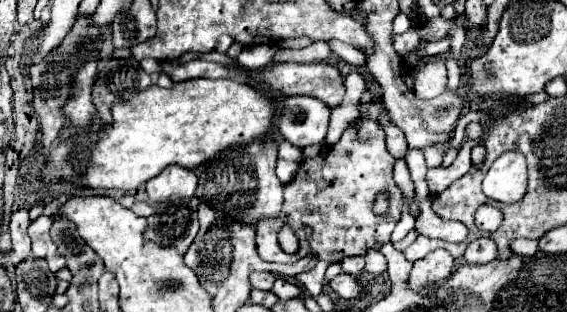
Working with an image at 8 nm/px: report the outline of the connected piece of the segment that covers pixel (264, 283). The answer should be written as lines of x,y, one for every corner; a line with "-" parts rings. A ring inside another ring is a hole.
254,271
254,273
250,273
250,283
252,283
252,289
270,291
270,289
272,289
274,279
276,279
276,275
274,275
274,273
266,273
266,271

